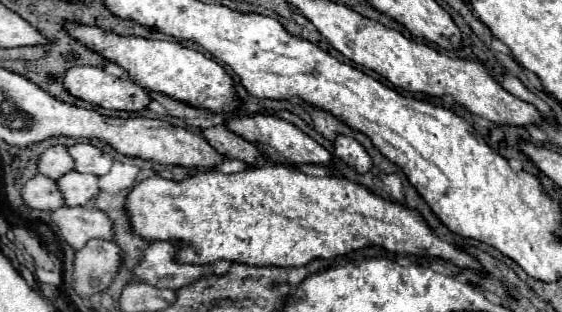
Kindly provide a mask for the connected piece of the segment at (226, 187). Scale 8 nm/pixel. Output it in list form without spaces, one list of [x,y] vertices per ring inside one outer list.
[[[265,164],[261,168],[251,166],[251,168],[247,168],[243,172],[235,172],[235,174],[223,174],[219,170],[209,170],[209,172],[197,172],[197,174],[189,176],[189,178],[185,178],[185,180],[171,180],[171,178],[163,178],[163,176],[155,174],[155,176],[149,176],[149,178],[141,180],[137,186],[131,188],[131,192],[127,194],[127,200],[125,200],[125,212],[129,216],[131,230],[137,236],[141,236],[141,238],[145,238],[149,242],[157,242],[157,240],[175,242],[179,246],[179,250],[175,254],[175,260],[183,262],[183,264],[211,264],[215,260],[229,260],[229,262],[241,262],[241,264],[253,264],[253,266],[305,266],[307,262],[311,262],[315,258],[335,258],[335,256],[343,256],[343,254],[347,254],[351,250],[359,250],[359,248],[365,248],[365,246],[379,246],[379,248],[383,248],[383,250],[387,250],[391,254],[435,256],[435,258],[449,260],[449,262],[453,262],[459,268],[471,268],[471,270],[477,270],[481,274],[485,272],[477,258],[473,258],[465,250],[455,248],[453,244],[449,244],[443,238],[439,238],[417,210],[401,206],[401,204],[391,202],[391,200],[385,200],[385,198],[369,192],[365,186],[361,186],[357,182],[351,182],[351,180],[347,180],[343,176],[309,176],[309,174],[303,174],[301,170],[297,170],[293,166]]]

